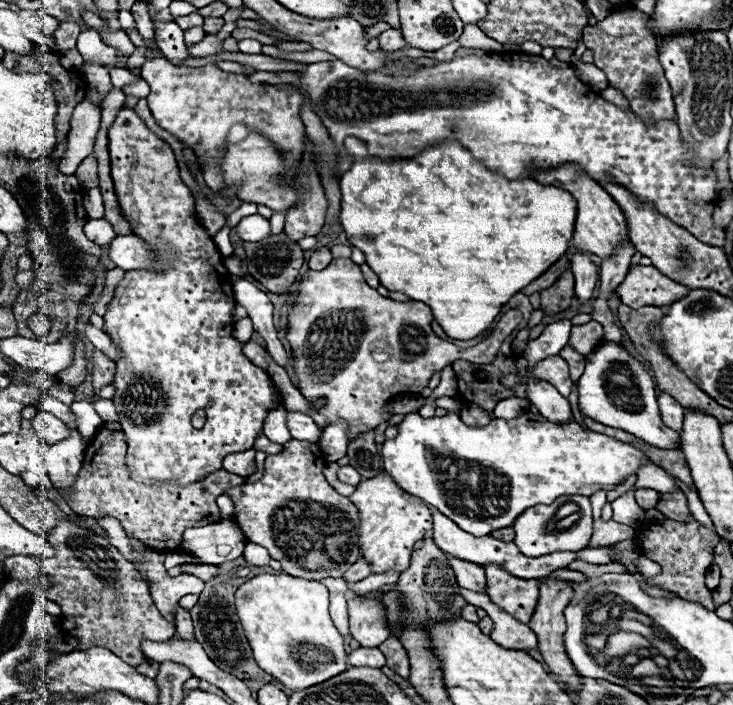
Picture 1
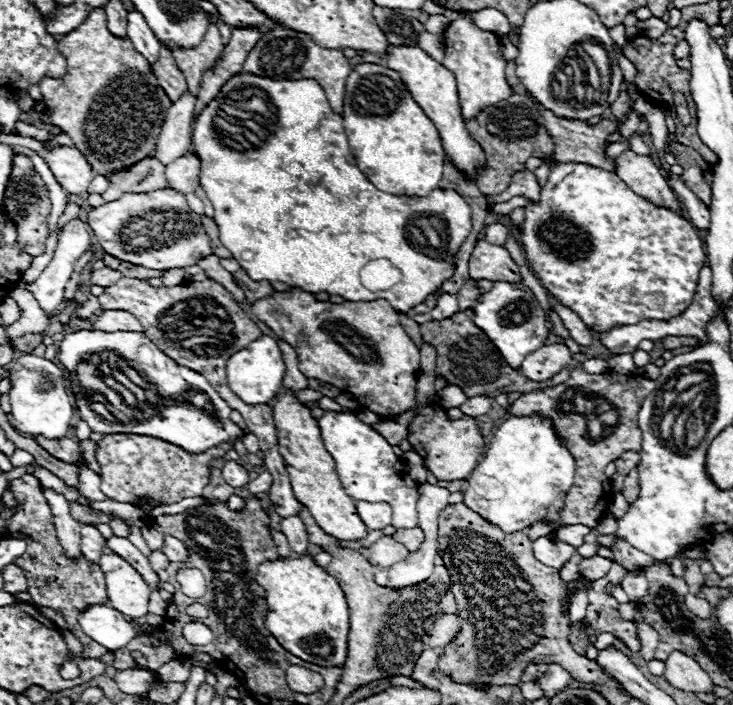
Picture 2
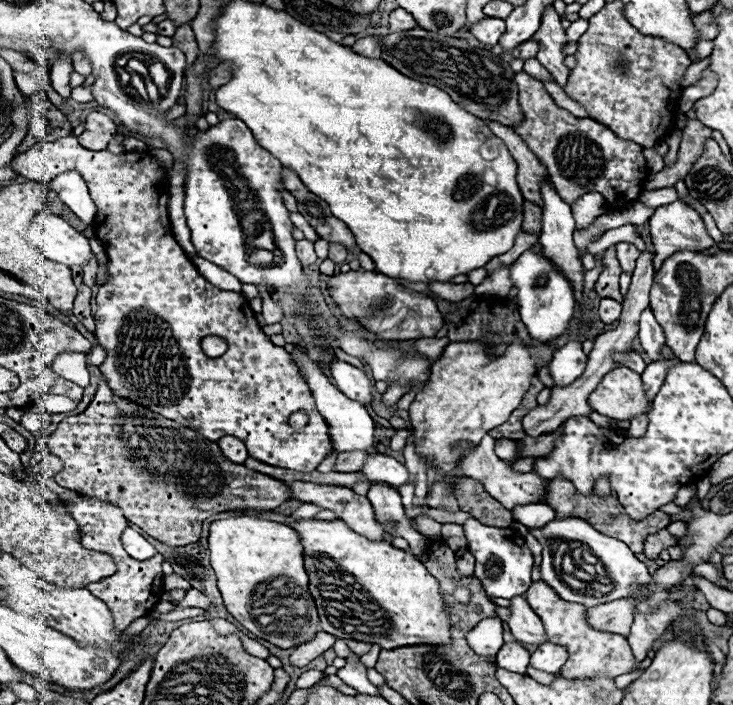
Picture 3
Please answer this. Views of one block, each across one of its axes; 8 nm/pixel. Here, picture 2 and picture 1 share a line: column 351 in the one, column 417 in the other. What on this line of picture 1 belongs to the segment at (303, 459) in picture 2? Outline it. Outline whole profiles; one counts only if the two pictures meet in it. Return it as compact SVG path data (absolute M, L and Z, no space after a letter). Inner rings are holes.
M380 470L374 478L358 484L350 500L356 504L360 512L362 556L372 564L374 574L386 570L402 572L404 568L408 568L408 560L414 550L414 544L432 530L430 506L420 498L404 492L384 470Z

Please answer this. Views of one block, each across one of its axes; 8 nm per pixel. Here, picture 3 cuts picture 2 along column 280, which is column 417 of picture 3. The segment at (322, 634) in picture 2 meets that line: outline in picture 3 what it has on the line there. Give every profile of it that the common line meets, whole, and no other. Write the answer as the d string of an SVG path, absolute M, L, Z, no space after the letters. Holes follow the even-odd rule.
M292 520L290 526L300 534L300 540L304 544L304 566L306 572L310 576L310 594L314 596L318 614L320 614L320 628L336 638L344 638L344 640L358 640L358 642L366 642L366 644L378 644L384 650L394 650L394 648L404 648L404 646L416 646L416 644L430 644L430 646L446 646L452 642L450 636L450 622L448 622L448 612L446 612L446 602L442 596L442 590L438 586L438 580L426 570L426 566L410 552L398 550L394 546L390 546L390 542L386 540L368 540L356 532L352 532L342 520Z

